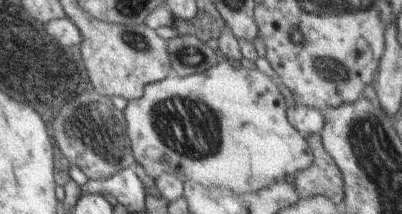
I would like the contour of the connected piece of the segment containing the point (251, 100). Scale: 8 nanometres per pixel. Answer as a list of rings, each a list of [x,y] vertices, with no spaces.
[[[220,58],[207,72],[189,76],[172,73],[159,82],[147,84],[143,96],[130,100],[123,112],[133,156],[154,179],[167,172],[182,182],[206,187],[219,184],[235,192],[257,192],[313,164],[312,149],[306,137],[287,120],[287,108],[283,91],[269,76],[255,68],[238,70]]]

